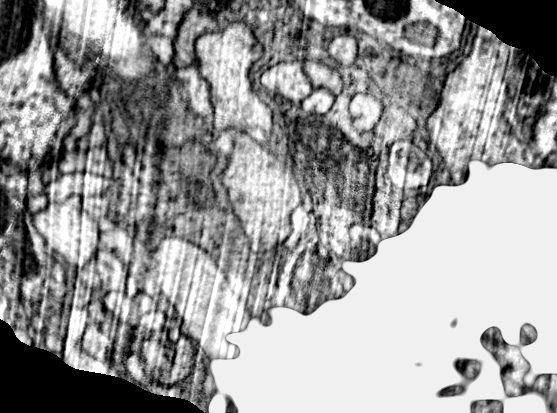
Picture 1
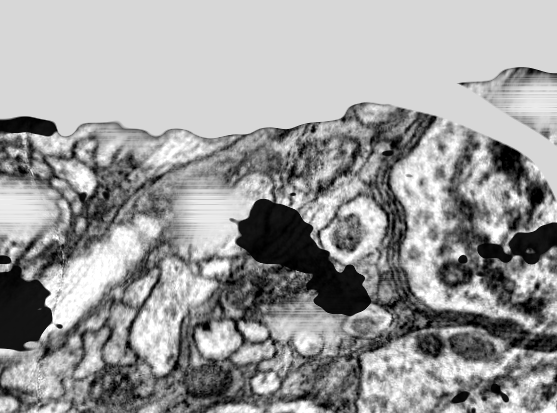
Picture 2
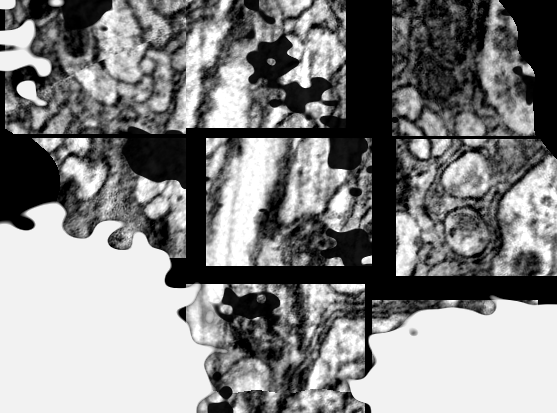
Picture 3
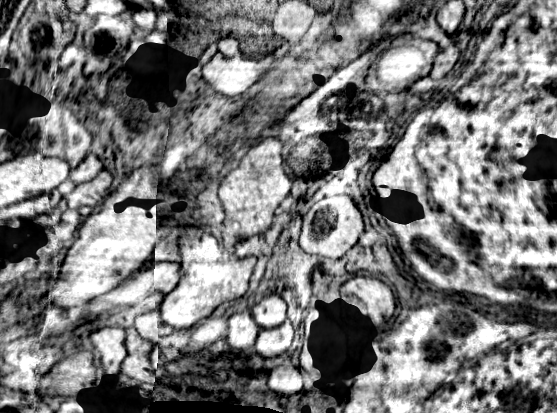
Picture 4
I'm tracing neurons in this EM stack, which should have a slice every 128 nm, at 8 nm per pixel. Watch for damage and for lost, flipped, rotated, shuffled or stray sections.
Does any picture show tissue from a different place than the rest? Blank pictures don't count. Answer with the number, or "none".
none

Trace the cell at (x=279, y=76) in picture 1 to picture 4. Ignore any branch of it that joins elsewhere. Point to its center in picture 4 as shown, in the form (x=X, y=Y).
(x=241, y=331)

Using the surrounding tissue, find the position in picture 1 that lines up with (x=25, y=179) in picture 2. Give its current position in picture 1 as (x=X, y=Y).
(x=33, y=151)

